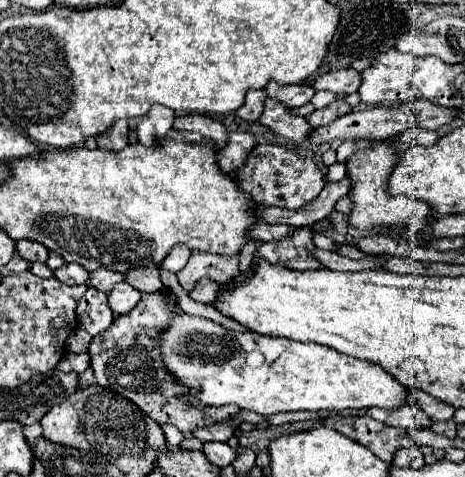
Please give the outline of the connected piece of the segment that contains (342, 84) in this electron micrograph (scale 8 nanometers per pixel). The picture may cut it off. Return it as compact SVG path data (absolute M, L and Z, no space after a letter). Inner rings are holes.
M338 69L326 75L318 75L310 83L316 91L332 91L332 93L354 93L360 87L360 73L354 69Z

